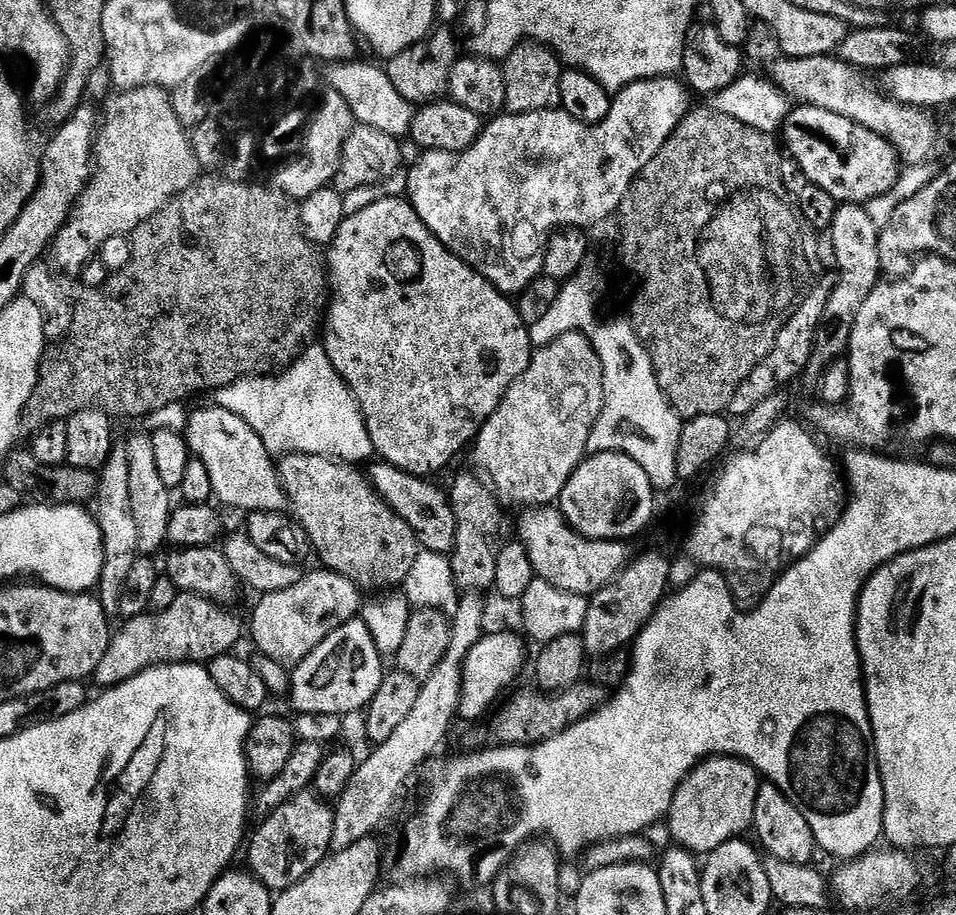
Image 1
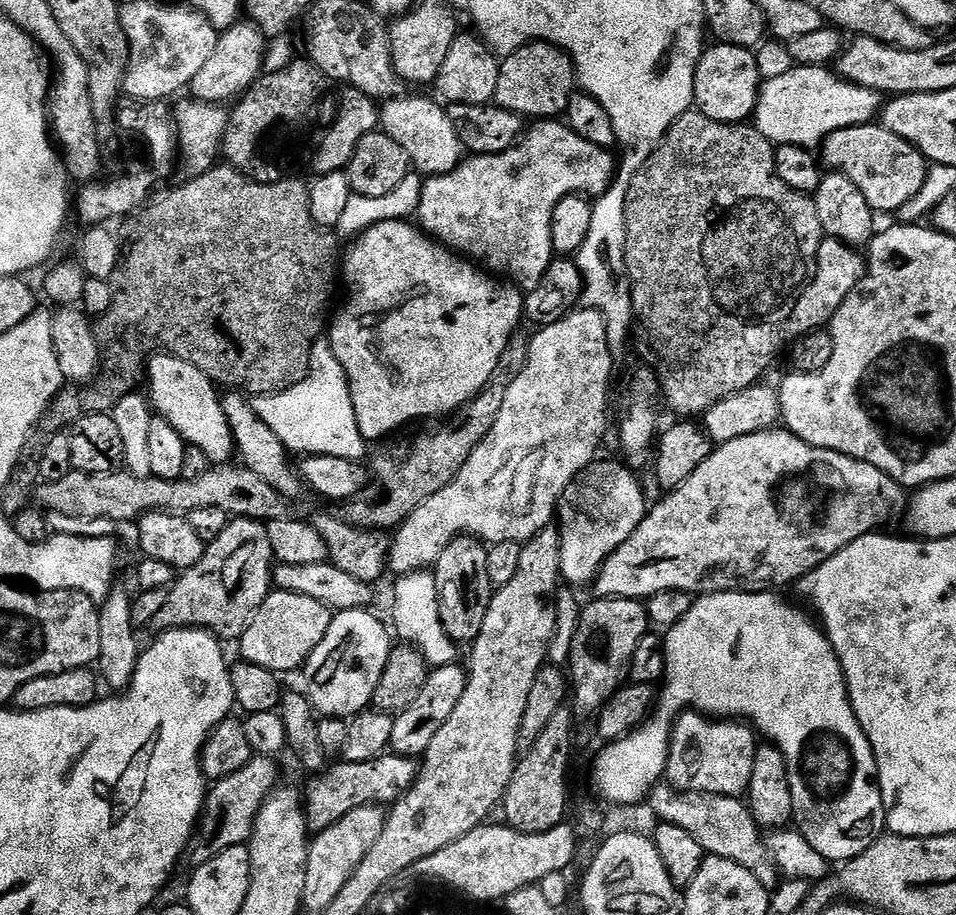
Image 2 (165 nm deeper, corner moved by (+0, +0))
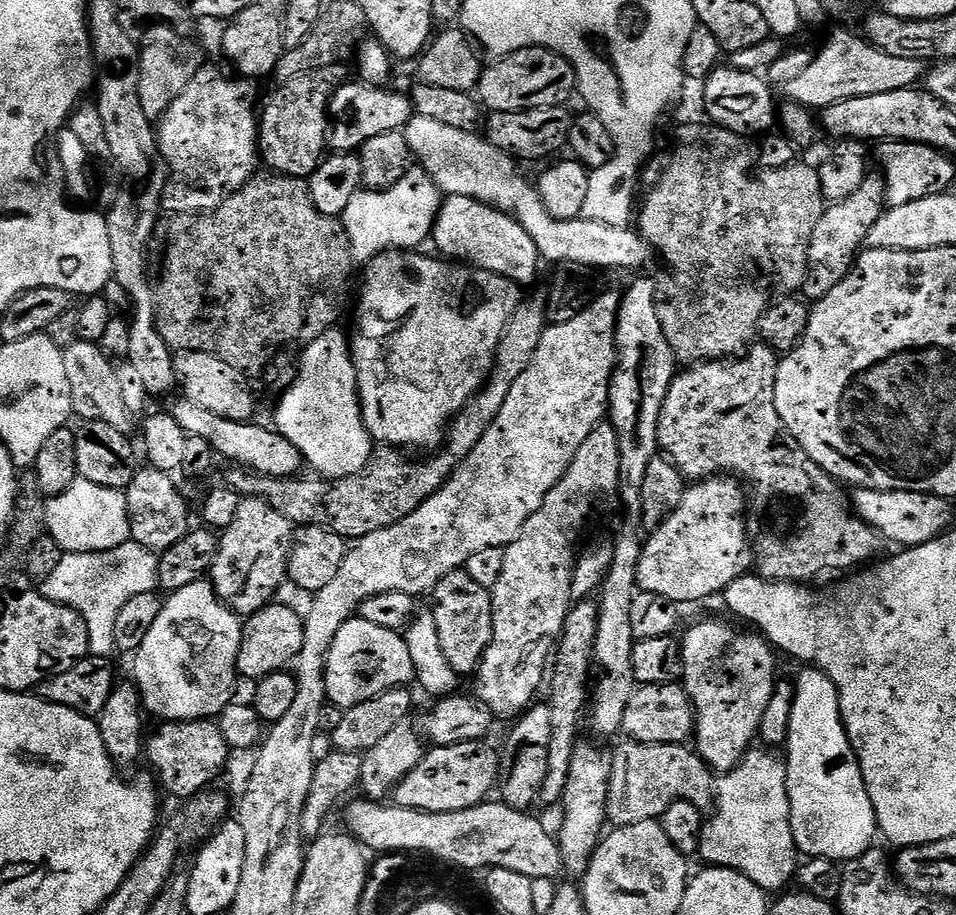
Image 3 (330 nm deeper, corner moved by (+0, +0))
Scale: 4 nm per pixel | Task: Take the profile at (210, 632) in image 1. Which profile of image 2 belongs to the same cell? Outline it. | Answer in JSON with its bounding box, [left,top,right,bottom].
[151,518,274,641]

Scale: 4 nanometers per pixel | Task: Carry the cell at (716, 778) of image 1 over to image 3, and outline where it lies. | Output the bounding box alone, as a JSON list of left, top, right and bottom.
[680,620,778,774]

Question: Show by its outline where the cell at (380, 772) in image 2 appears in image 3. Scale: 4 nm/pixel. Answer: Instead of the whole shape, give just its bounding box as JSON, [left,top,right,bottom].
[394,740,501,812]

